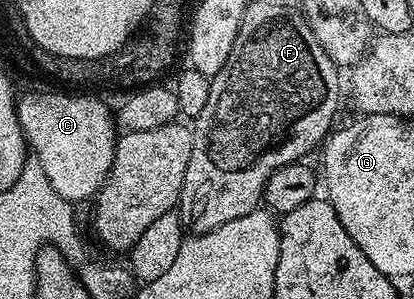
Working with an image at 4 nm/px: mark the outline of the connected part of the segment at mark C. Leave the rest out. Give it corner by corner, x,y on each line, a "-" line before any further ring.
30,91
17,98
16,117
29,150
56,194
79,203
99,192
113,165
118,140
113,112
111,115
100,100
88,95

